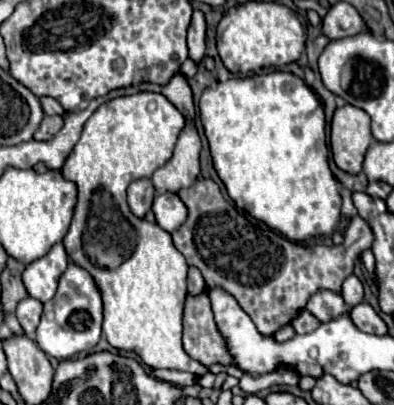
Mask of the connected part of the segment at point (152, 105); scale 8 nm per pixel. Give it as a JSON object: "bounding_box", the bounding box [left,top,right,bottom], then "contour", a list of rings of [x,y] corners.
{"bounding_box":[61,92,207,378],"contour":[[[139,92],[101,104],[85,122],[81,138],[61,170],[63,176],[75,182],[79,190],[75,214],[63,244],[71,260],[95,278],[103,294],[103,334],[113,348],[139,354],[141,360],[151,368],[187,370],[201,378],[207,374],[207,368],[199,362],[193,362],[181,346],[189,266],[173,246],[171,234],[161,230],[157,224],[147,224],[145,220],[133,216],[125,200],[125,190],[133,180],[151,178],[151,174],[173,156],[173,148],[183,126],[185,120],[177,108],[173,108],[165,96],[155,92]]]}

